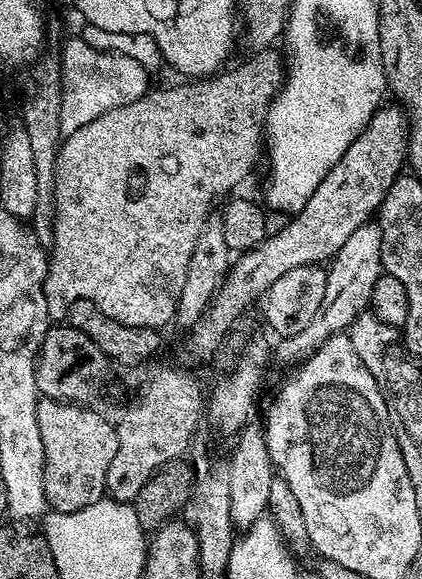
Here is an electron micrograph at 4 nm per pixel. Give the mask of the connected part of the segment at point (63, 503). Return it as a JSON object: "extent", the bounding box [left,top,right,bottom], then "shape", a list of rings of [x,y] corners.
{"extent":[37,399,117,513],"shape":[[[41,399],[37,402],[39,433],[43,435],[45,456],[45,497],[58,513],[74,513],[106,496],[107,471],[111,471],[111,459],[117,450],[117,431],[114,422],[100,417],[93,407],[72,401]]]}

